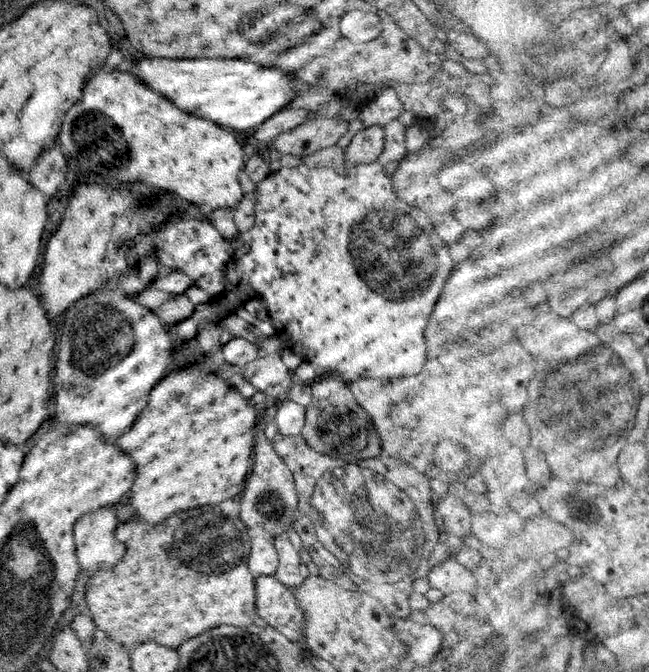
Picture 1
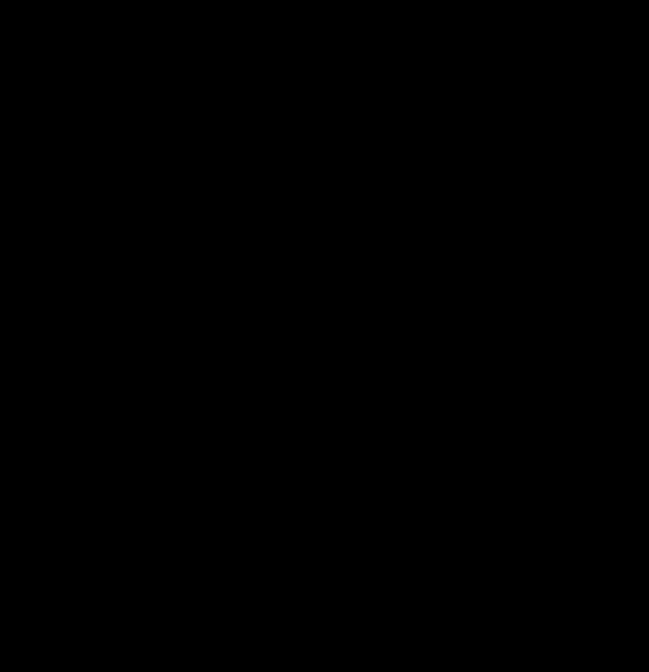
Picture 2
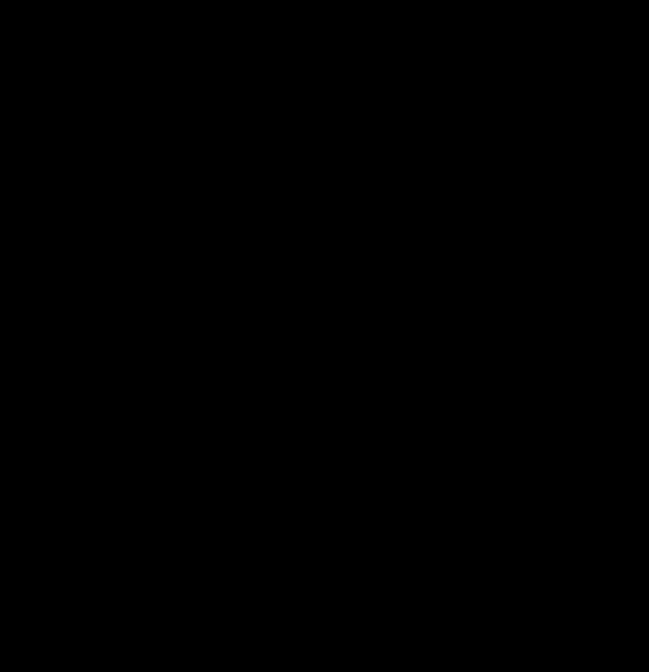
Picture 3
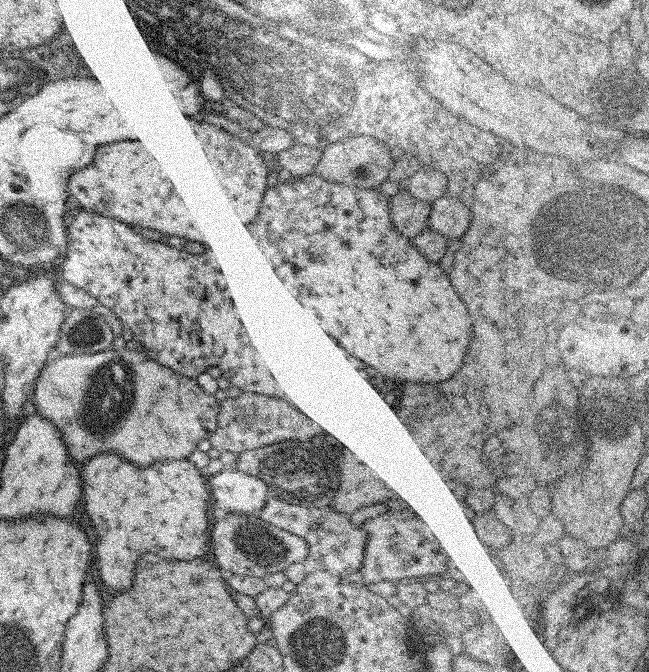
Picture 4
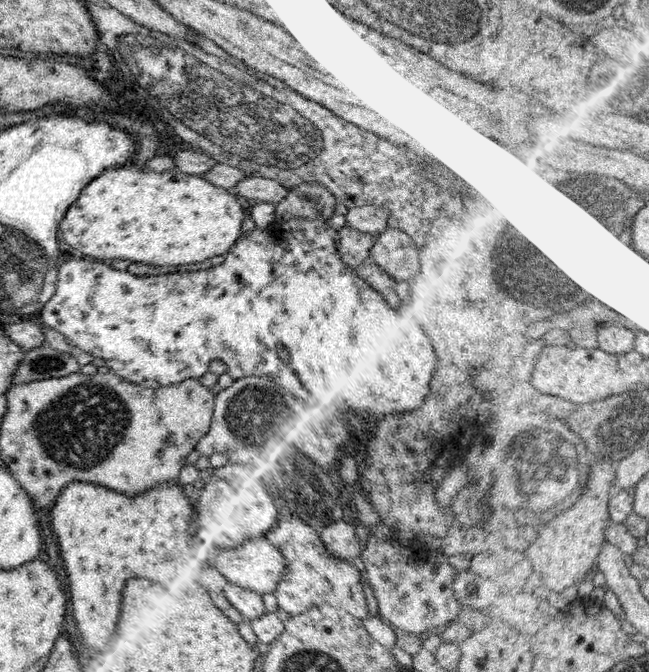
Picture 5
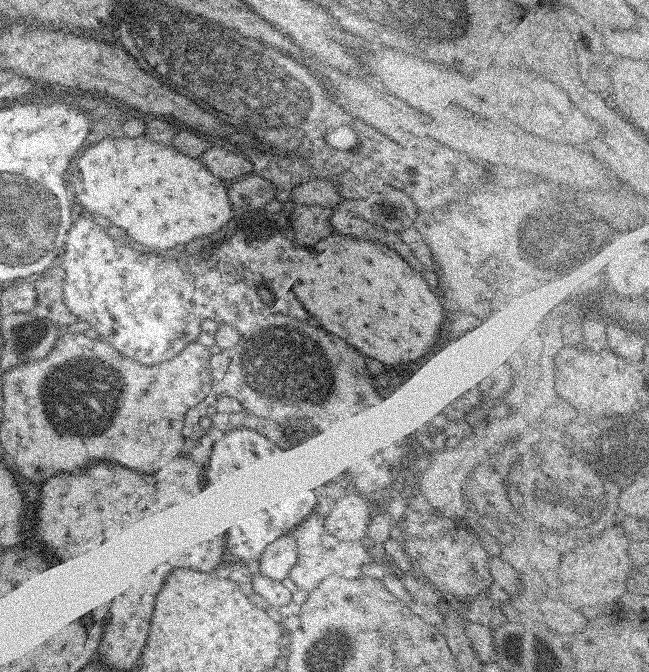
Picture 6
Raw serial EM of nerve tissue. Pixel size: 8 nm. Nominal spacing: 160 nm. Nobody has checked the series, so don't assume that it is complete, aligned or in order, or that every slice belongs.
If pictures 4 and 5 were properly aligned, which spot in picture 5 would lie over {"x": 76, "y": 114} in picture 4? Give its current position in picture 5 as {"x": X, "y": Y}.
{"x": 82, "y": 132}

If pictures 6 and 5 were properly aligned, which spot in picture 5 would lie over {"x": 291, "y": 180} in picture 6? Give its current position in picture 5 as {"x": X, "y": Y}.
{"x": 307, "y": 211}

